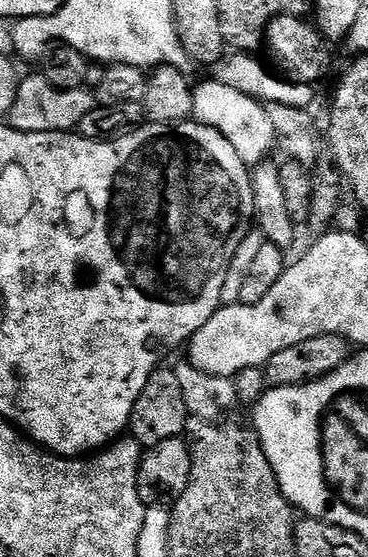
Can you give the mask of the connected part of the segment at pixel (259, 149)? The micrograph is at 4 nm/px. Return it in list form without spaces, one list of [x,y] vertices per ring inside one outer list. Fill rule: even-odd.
[[[214,79],[203,81],[200,85],[198,82],[198,84],[194,86],[194,91],[194,120],[198,121],[200,125],[208,125],[217,131],[221,131],[221,135],[225,135],[225,139],[229,139],[229,143],[233,143],[233,148],[237,150],[237,155],[241,155],[241,159],[248,167],[259,165],[272,156],[271,148],[273,150],[276,148],[276,137],[274,127],[263,110],[264,102],[255,101],[249,95],[241,95],[241,91],[237,91],[233,87],[225,87],[225,83]]]

